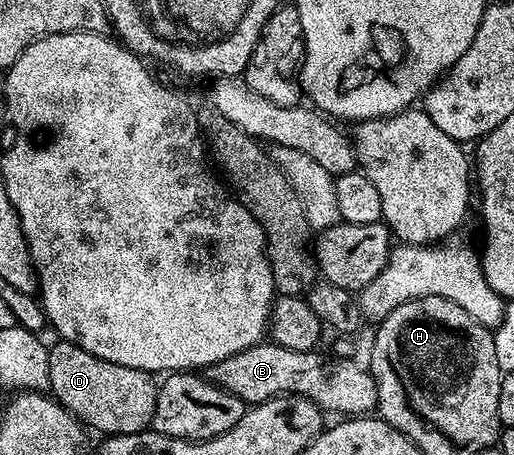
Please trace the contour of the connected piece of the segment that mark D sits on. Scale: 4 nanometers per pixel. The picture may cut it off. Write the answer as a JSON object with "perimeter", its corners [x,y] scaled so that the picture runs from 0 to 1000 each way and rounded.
{"perimeter":[[[115,745],[107,749],[107,756],[101,752],[91,765],[91,782],[95,785],[95,837],[99,840],[97,866],[130,905],[144,912],[179,949],[181,945],[200,947],[202,958],[249,956],[288,945],[294,938],[305,890],[305,842],[304,835],[294,835],[300,831],[288,818],[228,802],[196,785],[181,785],[181,776],[158,767],[158,758],[136,754],[132,745]]]}

